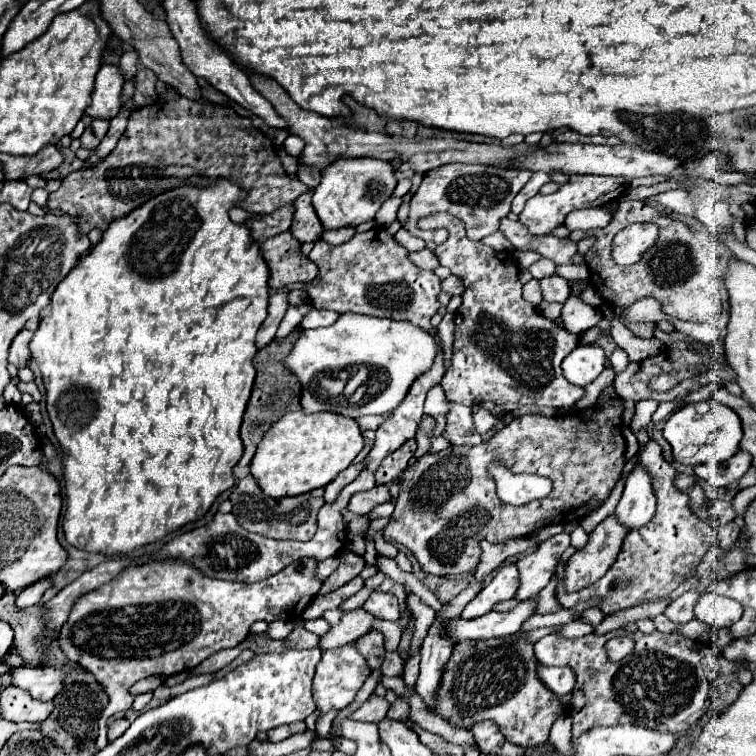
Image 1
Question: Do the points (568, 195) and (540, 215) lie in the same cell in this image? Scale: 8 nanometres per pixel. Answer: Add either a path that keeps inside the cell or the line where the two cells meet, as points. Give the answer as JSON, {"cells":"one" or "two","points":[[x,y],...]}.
{"cells":"one","points":[[553,207]]}

